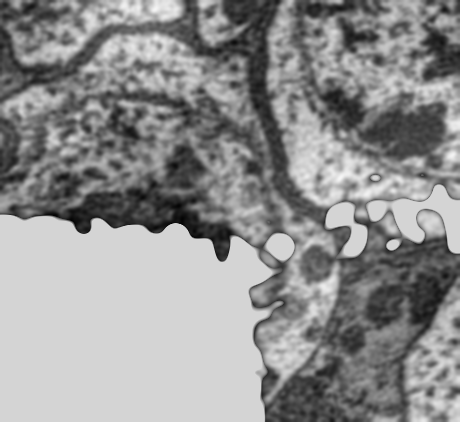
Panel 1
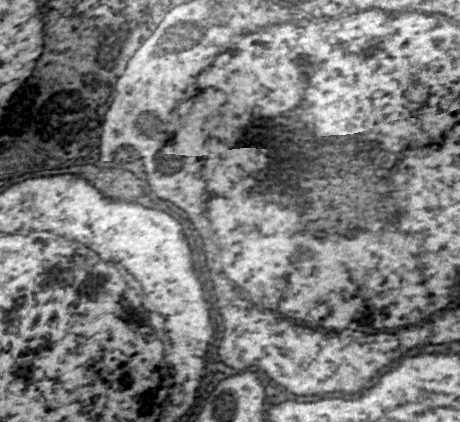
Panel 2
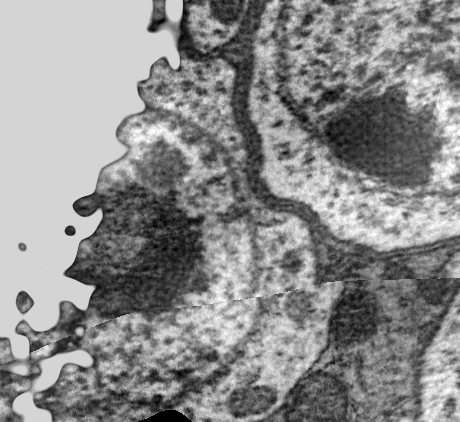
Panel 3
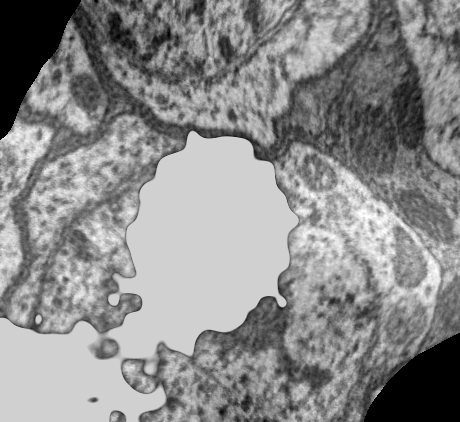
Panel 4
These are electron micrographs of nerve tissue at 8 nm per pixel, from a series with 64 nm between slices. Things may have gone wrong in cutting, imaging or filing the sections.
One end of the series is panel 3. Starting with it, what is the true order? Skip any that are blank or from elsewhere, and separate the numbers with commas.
3, 1, 2, 4

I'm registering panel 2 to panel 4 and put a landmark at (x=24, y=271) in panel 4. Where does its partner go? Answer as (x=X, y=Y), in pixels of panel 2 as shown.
(x=423, y=345)

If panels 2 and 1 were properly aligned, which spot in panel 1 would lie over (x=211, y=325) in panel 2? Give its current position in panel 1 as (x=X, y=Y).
(x=265, y=90)

